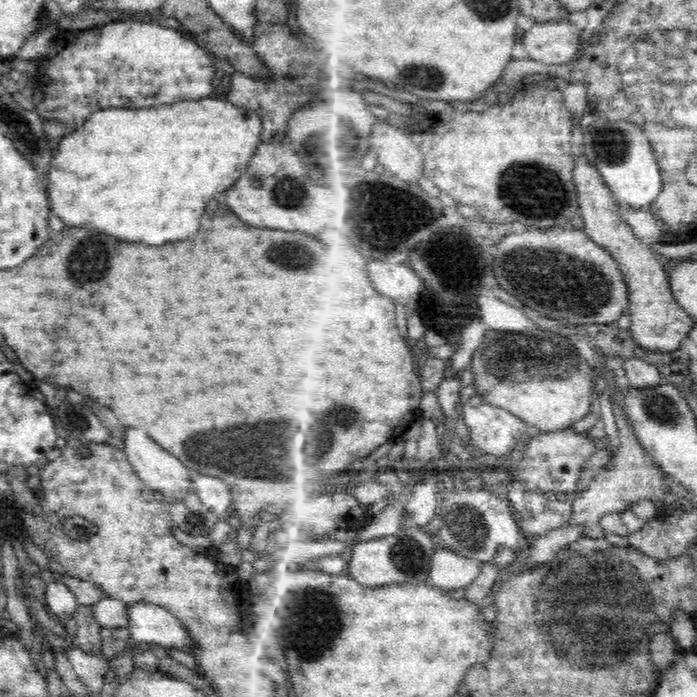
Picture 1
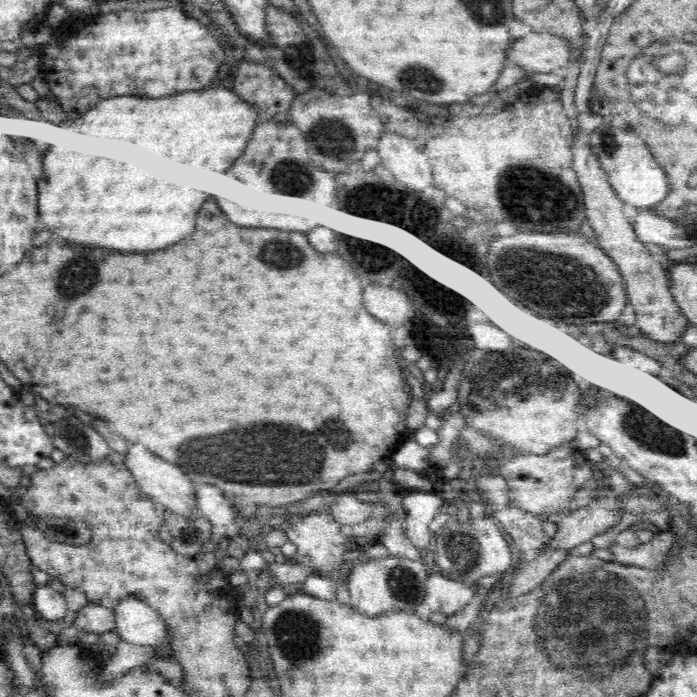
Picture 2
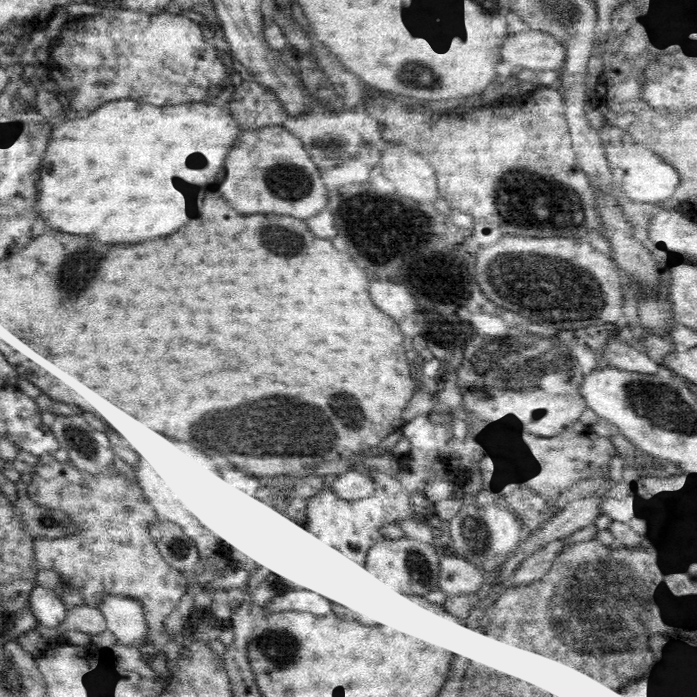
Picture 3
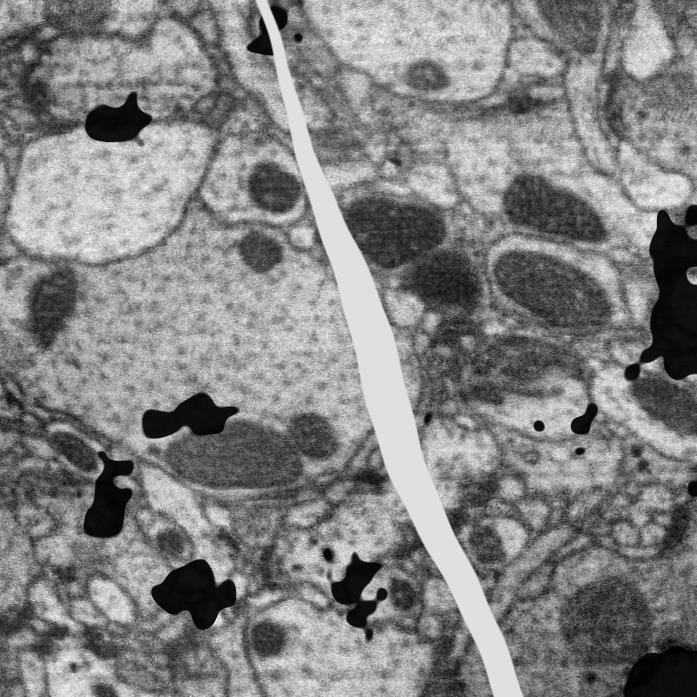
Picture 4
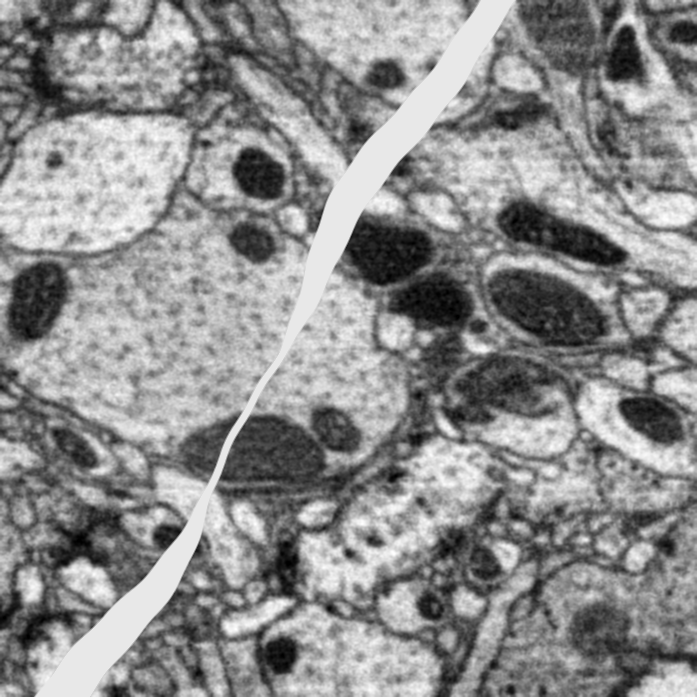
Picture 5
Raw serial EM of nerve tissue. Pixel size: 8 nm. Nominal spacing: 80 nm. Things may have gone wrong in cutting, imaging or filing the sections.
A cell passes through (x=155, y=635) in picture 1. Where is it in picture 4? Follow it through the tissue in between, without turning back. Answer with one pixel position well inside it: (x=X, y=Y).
(x=111, y=601)

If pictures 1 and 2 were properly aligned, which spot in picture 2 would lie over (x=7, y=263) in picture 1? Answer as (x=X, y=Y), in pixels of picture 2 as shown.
(x=2, y=269)

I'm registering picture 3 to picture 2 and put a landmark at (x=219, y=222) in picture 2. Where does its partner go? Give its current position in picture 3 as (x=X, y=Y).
(x=227, y=207)

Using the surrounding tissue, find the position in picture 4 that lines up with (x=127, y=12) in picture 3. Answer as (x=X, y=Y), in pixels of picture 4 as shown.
(x=107, y=26)

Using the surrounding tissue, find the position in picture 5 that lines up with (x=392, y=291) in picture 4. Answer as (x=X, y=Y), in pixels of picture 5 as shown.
(x=386, y=304)

